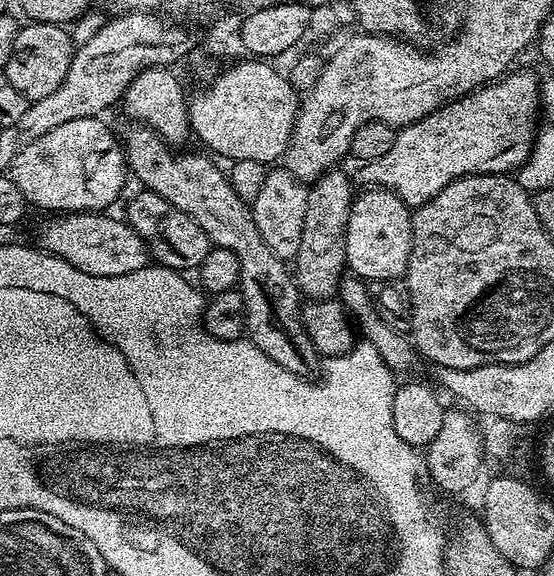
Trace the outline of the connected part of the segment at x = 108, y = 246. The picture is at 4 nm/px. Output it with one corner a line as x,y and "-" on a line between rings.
71,212
69,214
58,214
54,217
48,218
44,224
38,228
38,240
36,240
37,247
42,251
50,253
51,256
59,256
64,262
68,262
72,266
76,266
76,270
84,270
84,274
89,276
119,276
120,274
132,274
136,270
147,267
151,263
152,257
146,248
146,244
140,238
140,234
136,234
136,230
132,230
132,226
126,223
125,219
114,216
106,216
110,214
103,214
102,212

